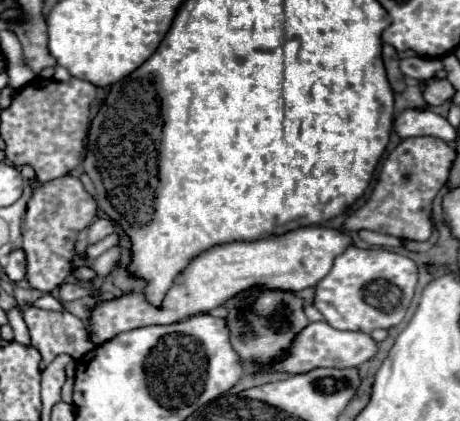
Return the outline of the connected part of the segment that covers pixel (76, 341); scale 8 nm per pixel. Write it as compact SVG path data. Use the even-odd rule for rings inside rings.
M29 305L27 309L23 309L23 319L27 323L29 335L31 335L31 345L35 349L39 349L43 361L41 361L41 371L61 353L67 353L71 357L83 357L89 351L93 351L93 343L87 339L85 333L85 323L79 317L67 317L65 313L57 313L57 311L47 311L47 309L39 309L35 305Z

